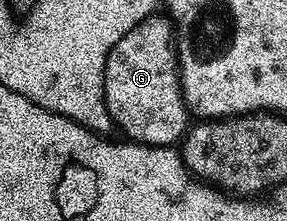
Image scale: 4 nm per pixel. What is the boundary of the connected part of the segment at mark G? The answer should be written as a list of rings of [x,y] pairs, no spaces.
[[[150,16],[131,28],[107,56],[105,65],[105,103],[113,125],[122,130],[126,139],[141,142],[144,146],[173,146],[182,141],[186,133],[185,101],[181,98],[181,80],[177,72],[175,30],[168,17]]]

